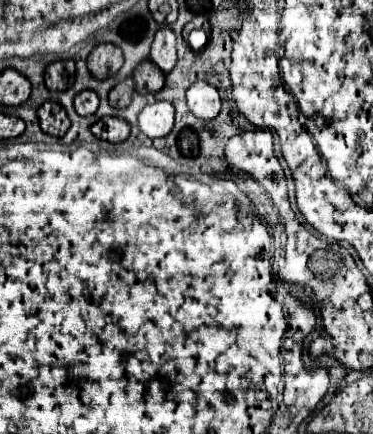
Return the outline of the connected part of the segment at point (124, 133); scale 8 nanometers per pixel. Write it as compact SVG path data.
M102 117L90 127L90 131L98 139L104 139L110 143L120 143L120 141L128 139L130 123L126 123L124 119L118 119L118 117Z

